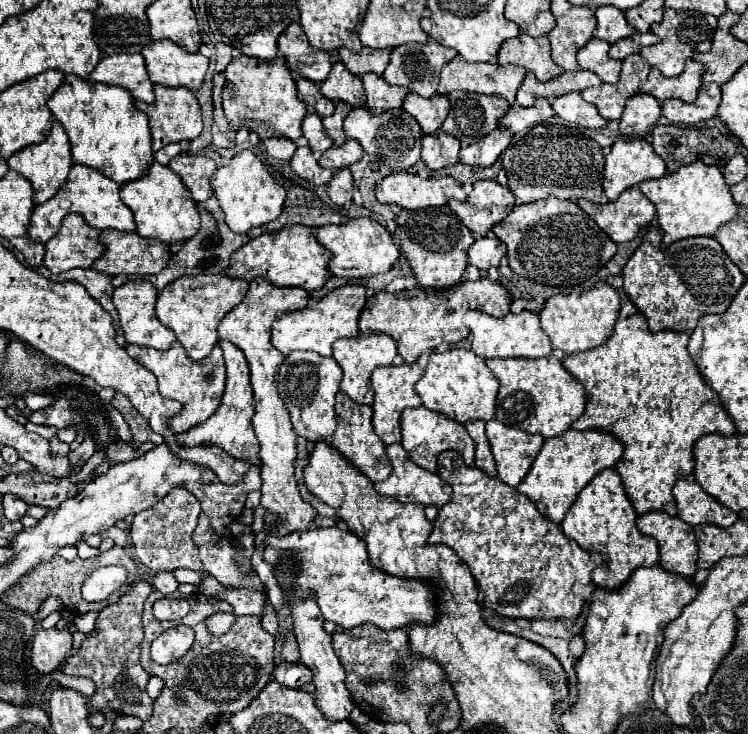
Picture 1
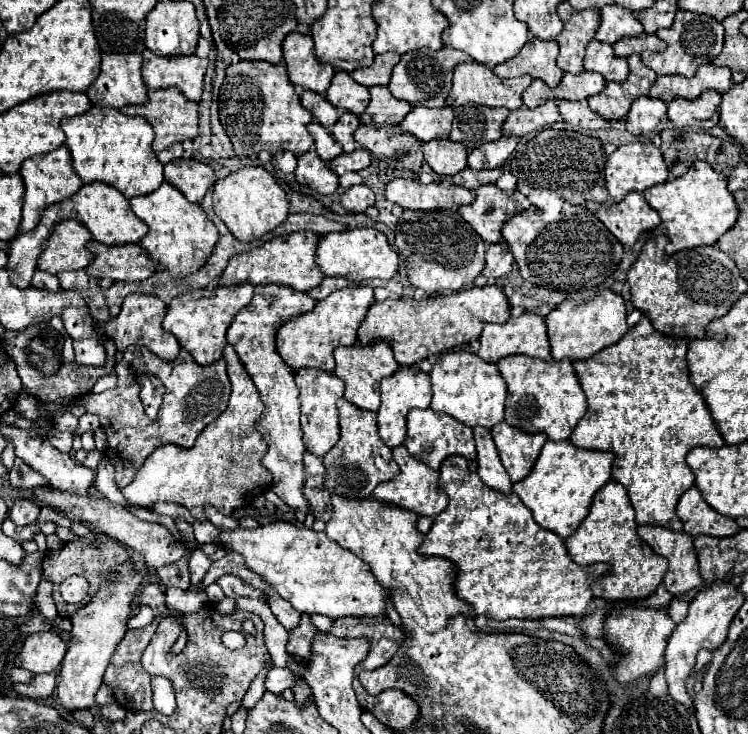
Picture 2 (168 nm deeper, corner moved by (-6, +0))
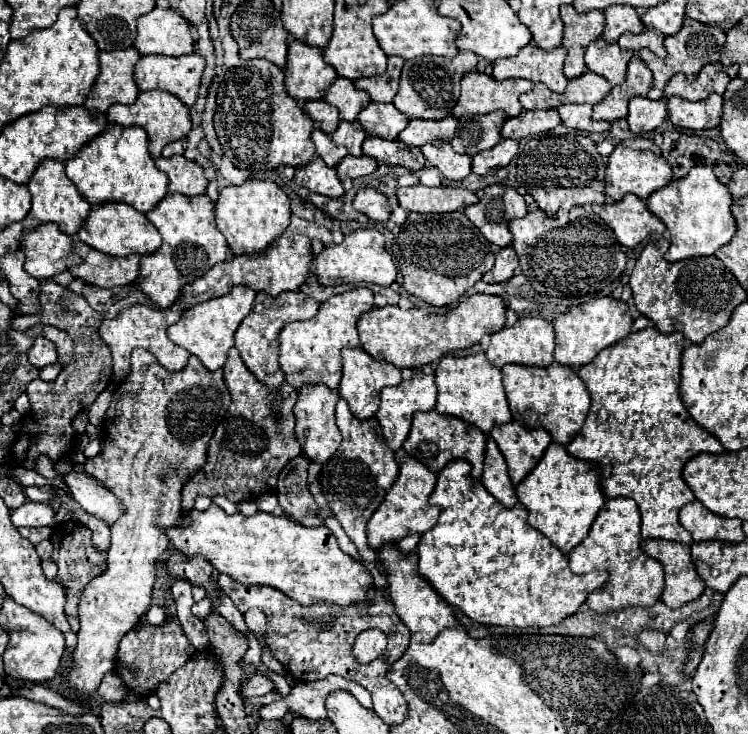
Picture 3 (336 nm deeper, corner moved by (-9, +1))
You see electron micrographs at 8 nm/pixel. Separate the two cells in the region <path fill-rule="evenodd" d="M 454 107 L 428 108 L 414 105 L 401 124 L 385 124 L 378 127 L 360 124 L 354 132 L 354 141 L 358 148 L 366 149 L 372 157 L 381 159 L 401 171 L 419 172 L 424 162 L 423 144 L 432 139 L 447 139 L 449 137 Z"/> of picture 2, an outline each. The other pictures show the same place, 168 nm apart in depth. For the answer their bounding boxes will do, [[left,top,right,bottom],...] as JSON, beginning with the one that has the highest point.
[[401,105,454,142],[354,124,424,172]]

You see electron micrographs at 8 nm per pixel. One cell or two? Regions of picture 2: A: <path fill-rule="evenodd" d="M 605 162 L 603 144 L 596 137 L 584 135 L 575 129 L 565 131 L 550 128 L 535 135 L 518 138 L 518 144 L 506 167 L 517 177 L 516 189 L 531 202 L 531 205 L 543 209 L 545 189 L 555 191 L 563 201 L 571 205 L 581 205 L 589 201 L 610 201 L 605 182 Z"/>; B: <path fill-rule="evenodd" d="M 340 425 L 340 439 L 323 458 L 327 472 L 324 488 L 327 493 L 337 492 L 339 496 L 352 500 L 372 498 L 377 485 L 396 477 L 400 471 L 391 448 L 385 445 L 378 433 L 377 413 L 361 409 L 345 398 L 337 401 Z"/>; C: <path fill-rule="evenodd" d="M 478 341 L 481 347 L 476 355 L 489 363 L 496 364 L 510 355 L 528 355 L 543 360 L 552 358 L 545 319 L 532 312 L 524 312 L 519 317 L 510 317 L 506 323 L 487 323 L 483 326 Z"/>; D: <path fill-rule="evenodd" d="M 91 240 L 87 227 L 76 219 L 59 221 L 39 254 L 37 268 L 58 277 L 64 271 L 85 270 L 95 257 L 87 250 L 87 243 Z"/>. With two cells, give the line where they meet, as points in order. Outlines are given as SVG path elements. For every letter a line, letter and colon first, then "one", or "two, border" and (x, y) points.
A: one
B: one
C: one
D: one

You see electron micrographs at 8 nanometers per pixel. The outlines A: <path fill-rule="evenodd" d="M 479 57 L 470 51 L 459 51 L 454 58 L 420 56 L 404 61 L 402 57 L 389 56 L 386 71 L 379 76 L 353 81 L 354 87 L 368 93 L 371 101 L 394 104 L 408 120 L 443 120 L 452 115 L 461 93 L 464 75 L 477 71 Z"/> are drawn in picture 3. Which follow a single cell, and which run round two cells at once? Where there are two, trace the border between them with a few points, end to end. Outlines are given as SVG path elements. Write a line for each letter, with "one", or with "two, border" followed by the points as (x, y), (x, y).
A: two, border (405, 61), (401, 67), (397, 91), (391, 103)

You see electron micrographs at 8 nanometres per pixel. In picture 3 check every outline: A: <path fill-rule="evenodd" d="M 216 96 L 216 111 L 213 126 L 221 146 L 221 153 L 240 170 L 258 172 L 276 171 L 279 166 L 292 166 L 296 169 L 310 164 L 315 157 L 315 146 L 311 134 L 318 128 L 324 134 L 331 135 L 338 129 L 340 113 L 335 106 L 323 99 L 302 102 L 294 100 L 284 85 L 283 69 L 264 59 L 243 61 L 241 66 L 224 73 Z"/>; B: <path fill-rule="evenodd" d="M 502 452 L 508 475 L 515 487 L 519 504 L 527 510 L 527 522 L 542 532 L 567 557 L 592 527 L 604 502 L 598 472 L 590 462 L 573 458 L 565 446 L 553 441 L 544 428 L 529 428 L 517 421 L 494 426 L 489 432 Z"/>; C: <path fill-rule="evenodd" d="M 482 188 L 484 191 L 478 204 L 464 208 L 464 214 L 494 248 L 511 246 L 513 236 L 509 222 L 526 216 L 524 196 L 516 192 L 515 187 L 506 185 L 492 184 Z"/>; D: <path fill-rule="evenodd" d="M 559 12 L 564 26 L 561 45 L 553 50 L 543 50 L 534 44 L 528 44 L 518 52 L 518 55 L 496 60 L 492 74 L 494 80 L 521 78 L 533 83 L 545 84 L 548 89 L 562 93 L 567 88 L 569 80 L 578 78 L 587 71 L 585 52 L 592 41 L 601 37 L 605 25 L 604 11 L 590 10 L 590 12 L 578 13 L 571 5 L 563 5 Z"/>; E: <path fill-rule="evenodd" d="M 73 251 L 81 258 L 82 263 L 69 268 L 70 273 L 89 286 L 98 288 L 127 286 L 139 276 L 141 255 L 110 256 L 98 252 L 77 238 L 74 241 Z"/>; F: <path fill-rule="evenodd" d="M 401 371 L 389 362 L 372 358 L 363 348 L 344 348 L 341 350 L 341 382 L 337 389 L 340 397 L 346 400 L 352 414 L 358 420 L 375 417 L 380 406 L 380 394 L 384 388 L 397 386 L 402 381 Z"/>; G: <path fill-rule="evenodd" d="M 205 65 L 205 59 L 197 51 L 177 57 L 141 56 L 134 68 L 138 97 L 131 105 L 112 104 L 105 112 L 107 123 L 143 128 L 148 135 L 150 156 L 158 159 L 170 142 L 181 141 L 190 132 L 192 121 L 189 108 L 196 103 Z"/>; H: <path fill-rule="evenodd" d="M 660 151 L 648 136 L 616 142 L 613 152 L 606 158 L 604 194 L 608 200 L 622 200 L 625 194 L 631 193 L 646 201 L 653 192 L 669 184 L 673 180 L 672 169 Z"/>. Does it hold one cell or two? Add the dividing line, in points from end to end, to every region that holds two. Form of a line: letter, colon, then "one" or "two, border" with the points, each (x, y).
A: two, border (302, 104), (301, 108), (311, 117), (316, 127)
B: two, border (552, 440), (537, 463), (515, 487)
C: one
D: two, border (561, 44), (566, 52), (562, 73), (568, 80)
E: one
F: one
G: two, border (139, 92), (152, 89), (169, 91), (188, 109)
H: one

